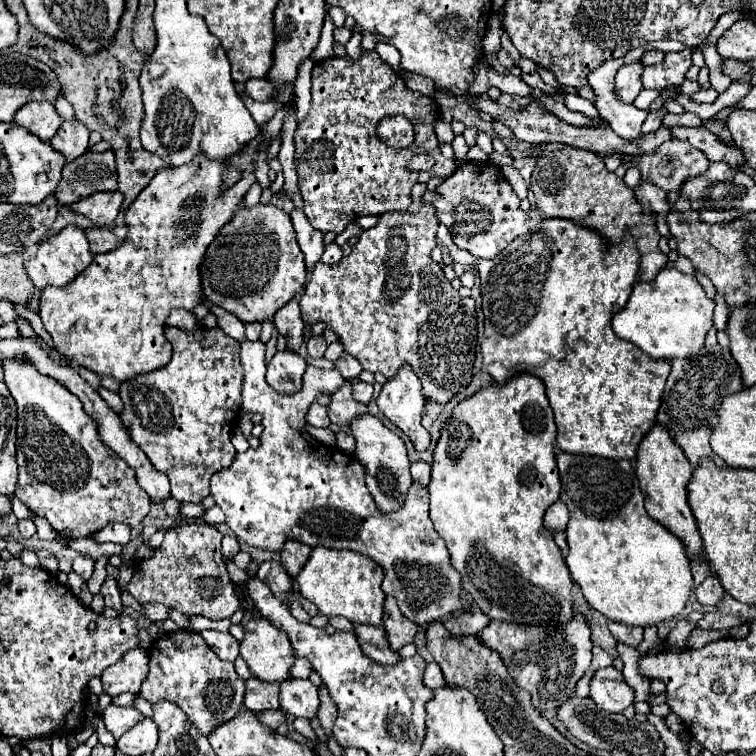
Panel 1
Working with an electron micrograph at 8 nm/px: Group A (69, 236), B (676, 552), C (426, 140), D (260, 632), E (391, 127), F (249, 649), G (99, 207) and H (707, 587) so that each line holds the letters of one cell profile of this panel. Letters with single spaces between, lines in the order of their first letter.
A
B
C
D F
E
G
H

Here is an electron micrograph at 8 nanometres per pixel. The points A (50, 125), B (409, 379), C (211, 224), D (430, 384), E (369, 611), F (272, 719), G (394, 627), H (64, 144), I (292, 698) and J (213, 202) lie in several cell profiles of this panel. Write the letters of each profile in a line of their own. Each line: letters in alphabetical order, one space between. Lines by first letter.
A
B
C J
D
E
F
G
H
I

